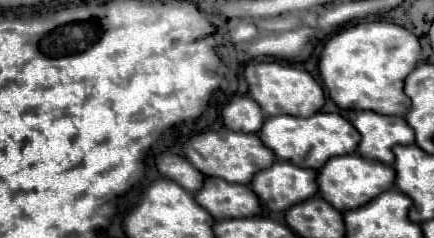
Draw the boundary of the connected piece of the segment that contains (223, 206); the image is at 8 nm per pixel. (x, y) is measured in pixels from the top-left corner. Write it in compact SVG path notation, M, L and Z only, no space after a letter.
M206 177L204 187L194 195L198 205L202 205L214 219L230 217L252 217L260 215L260 199L250 185L228 183L224 179Z

